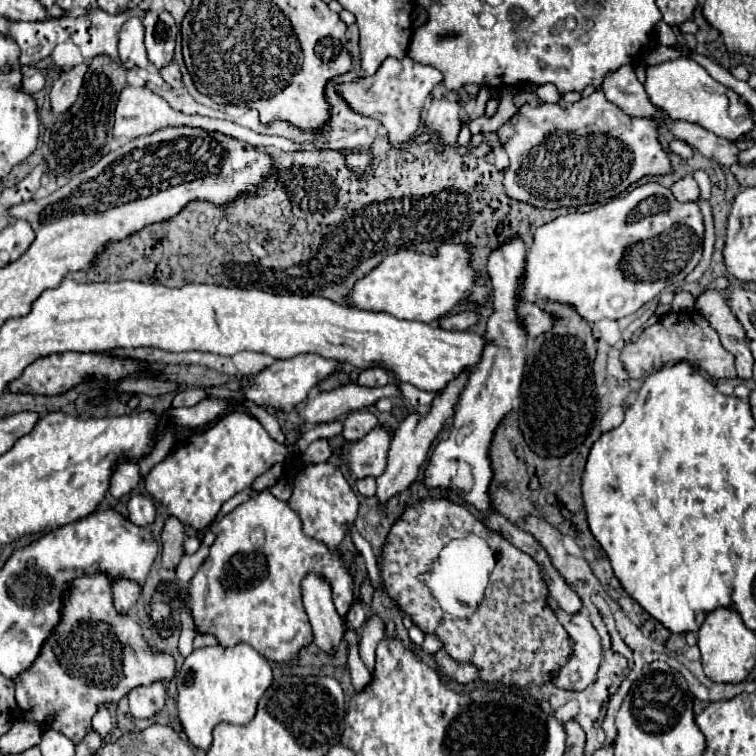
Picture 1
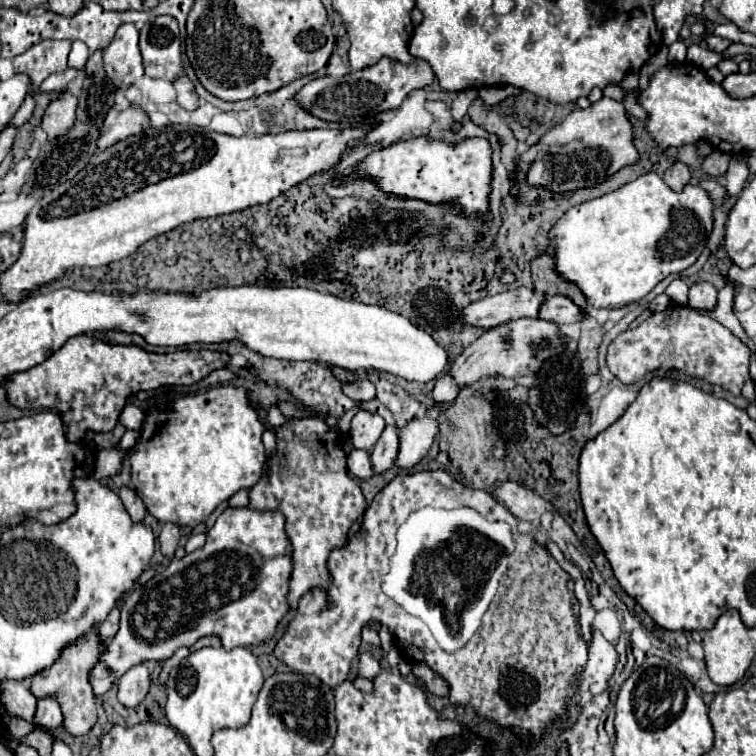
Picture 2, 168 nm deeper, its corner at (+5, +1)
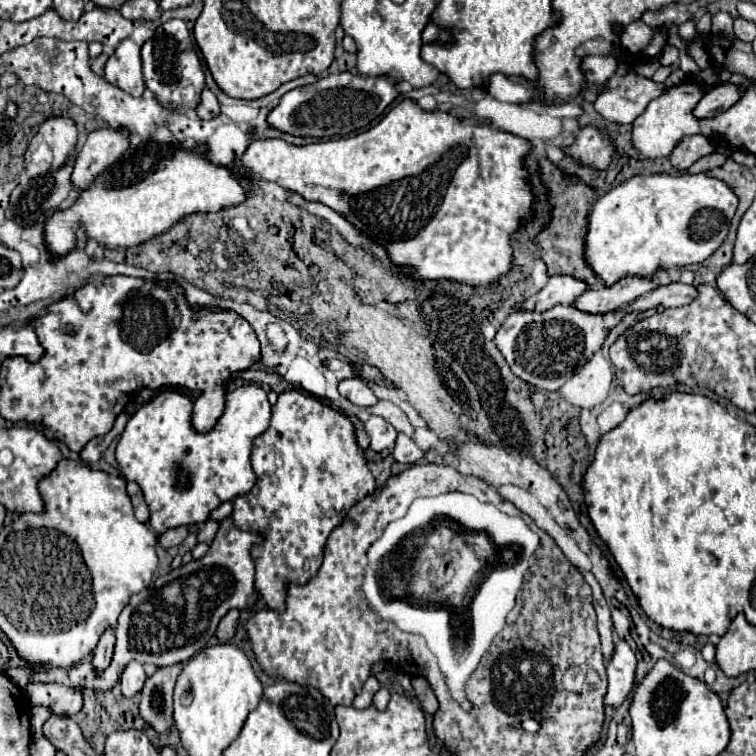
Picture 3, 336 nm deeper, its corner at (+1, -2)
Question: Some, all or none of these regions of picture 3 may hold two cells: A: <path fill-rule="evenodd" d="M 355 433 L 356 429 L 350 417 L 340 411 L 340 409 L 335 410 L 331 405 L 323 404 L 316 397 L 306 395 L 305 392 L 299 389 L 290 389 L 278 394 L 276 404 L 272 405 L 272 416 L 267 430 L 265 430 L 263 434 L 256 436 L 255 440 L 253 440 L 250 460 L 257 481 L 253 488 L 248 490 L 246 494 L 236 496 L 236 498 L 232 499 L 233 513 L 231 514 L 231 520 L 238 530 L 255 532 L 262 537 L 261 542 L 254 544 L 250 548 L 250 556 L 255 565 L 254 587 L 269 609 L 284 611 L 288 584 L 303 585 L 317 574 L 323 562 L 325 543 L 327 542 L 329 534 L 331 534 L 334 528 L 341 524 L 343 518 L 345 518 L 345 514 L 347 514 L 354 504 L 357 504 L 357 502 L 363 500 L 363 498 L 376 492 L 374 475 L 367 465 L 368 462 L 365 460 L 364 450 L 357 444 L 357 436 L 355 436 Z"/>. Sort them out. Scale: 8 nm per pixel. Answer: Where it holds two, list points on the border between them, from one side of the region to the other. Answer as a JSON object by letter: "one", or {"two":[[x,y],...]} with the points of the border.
{"A":"one"}

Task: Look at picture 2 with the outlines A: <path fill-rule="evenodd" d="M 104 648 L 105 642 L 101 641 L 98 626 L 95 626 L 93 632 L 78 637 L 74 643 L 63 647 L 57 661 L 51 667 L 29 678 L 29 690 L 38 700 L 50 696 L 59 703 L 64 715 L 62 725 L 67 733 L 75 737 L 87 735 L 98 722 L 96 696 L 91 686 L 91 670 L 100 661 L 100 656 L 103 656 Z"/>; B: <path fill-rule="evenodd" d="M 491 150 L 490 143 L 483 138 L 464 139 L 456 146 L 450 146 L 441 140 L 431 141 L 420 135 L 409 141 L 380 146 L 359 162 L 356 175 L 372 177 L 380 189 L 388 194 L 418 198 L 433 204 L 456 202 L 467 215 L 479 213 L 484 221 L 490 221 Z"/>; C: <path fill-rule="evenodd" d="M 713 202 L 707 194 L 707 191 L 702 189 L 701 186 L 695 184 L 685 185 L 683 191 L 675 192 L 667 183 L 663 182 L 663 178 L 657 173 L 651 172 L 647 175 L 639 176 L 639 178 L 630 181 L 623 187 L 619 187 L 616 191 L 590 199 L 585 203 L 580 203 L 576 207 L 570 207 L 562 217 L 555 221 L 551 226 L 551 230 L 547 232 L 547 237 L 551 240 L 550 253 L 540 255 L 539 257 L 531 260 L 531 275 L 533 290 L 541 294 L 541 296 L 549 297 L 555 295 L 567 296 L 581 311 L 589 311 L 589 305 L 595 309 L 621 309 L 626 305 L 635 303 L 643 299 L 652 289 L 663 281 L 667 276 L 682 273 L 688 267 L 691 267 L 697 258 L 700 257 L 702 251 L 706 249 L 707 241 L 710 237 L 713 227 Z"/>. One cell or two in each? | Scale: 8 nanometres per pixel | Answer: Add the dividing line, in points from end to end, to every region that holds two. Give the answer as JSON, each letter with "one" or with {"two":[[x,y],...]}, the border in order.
{"A":"one","B":"one","C":{"two":[[550,252],[553,269],[562,278],[572,282],[582,292],[588,305]]}}

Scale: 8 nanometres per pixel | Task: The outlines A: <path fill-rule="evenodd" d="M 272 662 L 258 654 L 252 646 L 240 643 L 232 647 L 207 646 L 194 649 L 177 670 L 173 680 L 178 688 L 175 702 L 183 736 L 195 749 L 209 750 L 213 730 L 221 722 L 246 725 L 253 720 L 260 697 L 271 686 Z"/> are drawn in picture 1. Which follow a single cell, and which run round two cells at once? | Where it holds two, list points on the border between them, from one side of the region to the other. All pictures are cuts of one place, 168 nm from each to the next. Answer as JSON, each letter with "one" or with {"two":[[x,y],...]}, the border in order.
{"A":"one"}

